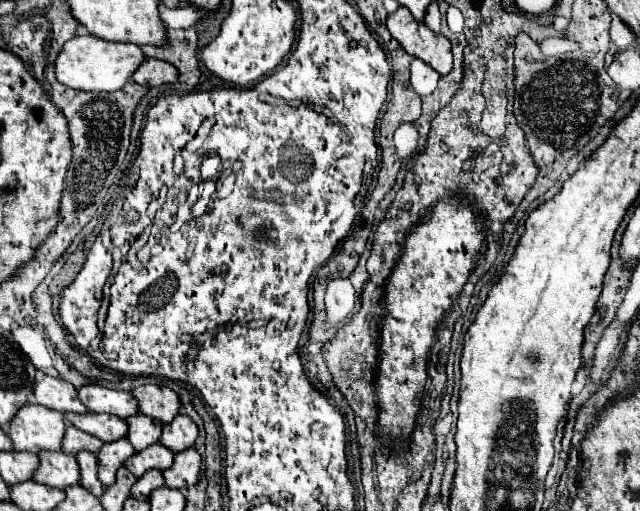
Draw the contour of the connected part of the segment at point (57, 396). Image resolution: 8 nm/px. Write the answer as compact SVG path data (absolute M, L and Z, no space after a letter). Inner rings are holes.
M43 376L43 380L35 382L35 394L33 400L49 410L57 410L61 414L73 412L73 414L87 414L89 410L83 406L83 402L77 396L77 390L71 382L61 378Z

